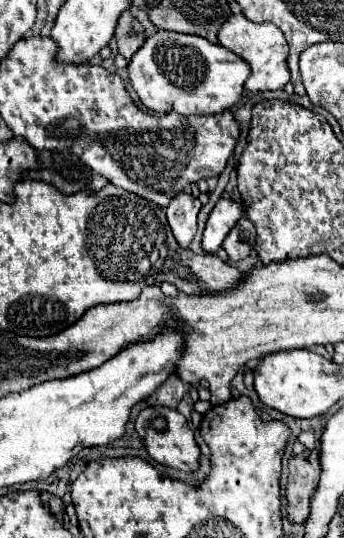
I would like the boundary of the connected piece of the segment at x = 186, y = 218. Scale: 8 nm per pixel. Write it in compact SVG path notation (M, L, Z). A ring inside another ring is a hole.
M183 191L177 193L177 197L171 199L169 207L165 209L171 231L183 249L189 247L189 243L197 231L199 209L201 209L201 201L189 193L183 193Z

